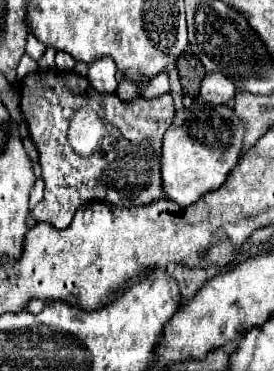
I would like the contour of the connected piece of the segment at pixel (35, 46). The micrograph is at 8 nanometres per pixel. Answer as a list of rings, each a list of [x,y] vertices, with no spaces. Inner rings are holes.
[[[29,34],[27,38],[27,54],[33,58],[33,60],[39,60],[45,52],[45,44],[41,44],[33,34]]]

